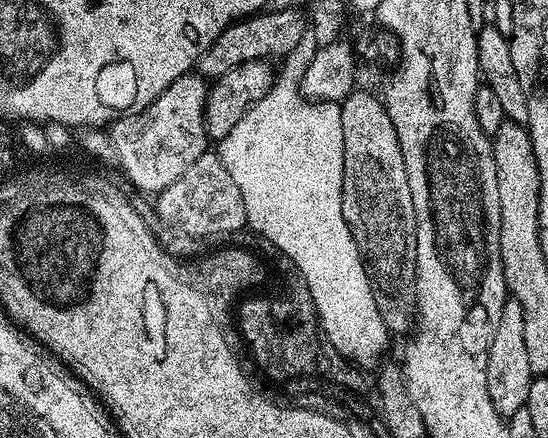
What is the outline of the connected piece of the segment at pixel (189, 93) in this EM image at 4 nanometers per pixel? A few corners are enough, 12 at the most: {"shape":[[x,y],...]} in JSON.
{"shape":[[186,74],[107,135],[135,187],[171,186],[211,144]]}

